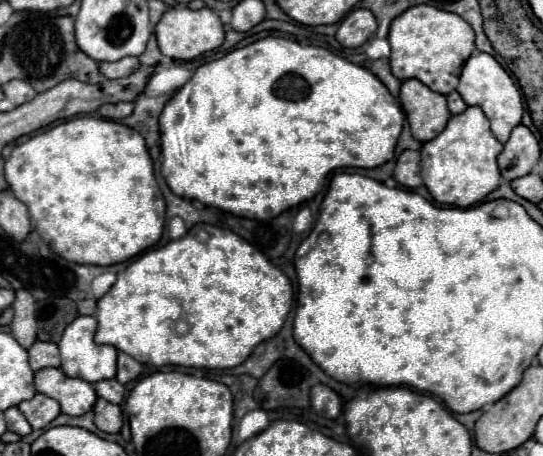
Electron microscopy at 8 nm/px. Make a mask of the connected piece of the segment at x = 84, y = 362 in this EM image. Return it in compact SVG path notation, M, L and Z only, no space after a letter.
M91 315L85 317L77 317L75 321L71 321L67 325L67 329L63 331L63 337L59 341L59 353L61 353L61 369L69 375L69 377L79 377L87 383L97 383L103 379L113 379L117 373L117 349L113 345L97 345L93 341L97 329L97 319Z

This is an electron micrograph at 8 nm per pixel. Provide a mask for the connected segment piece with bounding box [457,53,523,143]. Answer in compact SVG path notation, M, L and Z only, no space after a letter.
M473 53L459 77L459 87L457 87L459 95L463 97L463 101L467 105L477 105L483 109L483 113L487 115L487 119L491 121L491 131L497 137L497 141L505 143L507 137L511 135L513 127L517 127L521 123L521 115L523 115L523 105L521 105L521 95L519 89L515 85L515 81L507 75L507 71L487 53Z

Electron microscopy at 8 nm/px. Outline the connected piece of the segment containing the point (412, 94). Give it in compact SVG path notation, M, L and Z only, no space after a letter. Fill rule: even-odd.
M419 79L403 81L399 99L411 125L411 133L421 143L435 139L451 117L445 95L427 89Z

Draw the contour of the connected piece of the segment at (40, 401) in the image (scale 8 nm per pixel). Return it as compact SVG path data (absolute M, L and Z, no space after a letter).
M37 393L33 399L23 401L19 405L19 409L27 417L27 421L31 423L33 429L47 427L61 413L59 403L47 395L43 395L43 393Z

